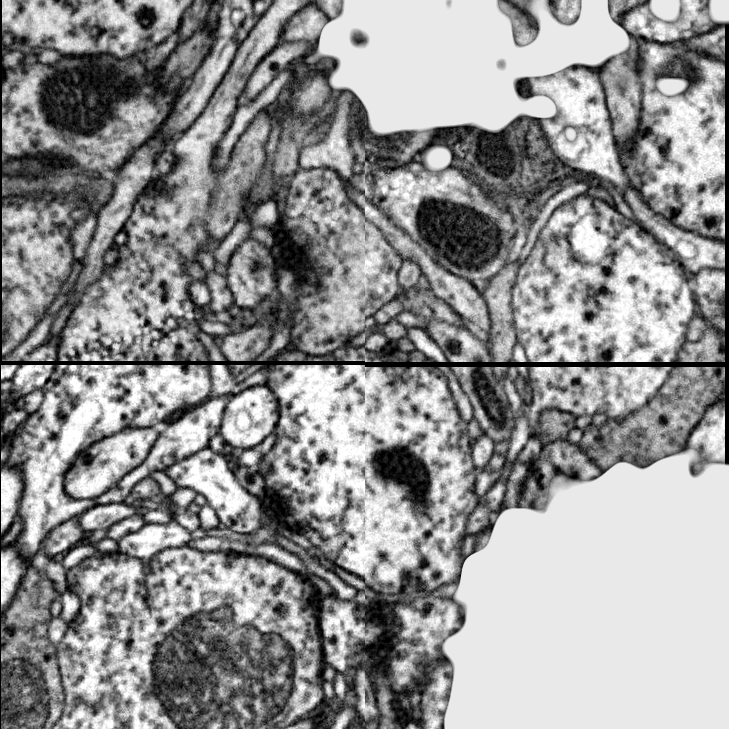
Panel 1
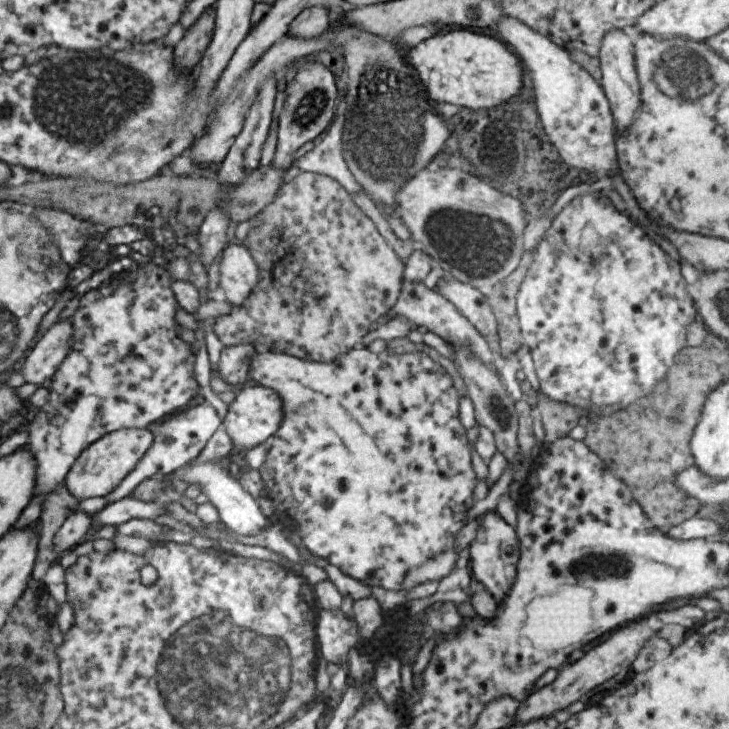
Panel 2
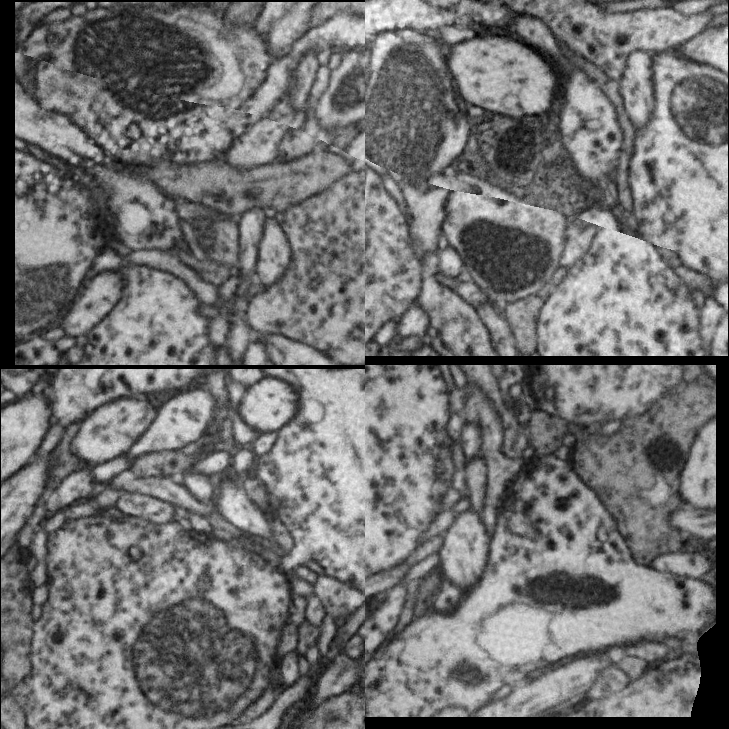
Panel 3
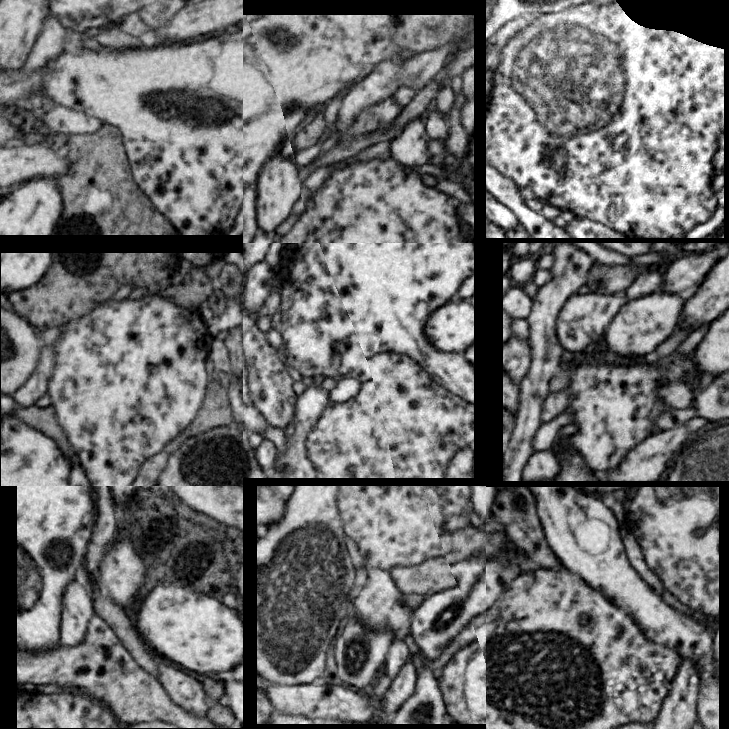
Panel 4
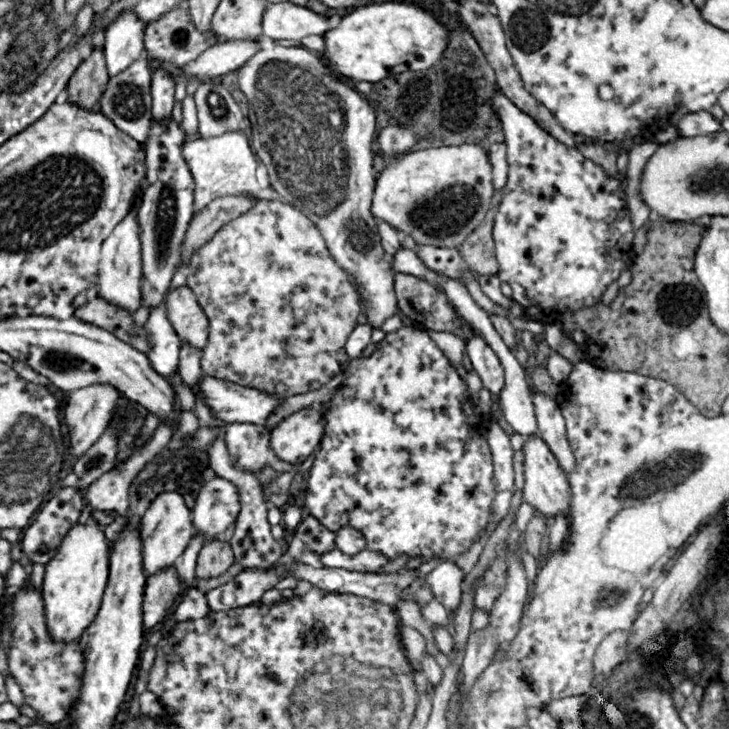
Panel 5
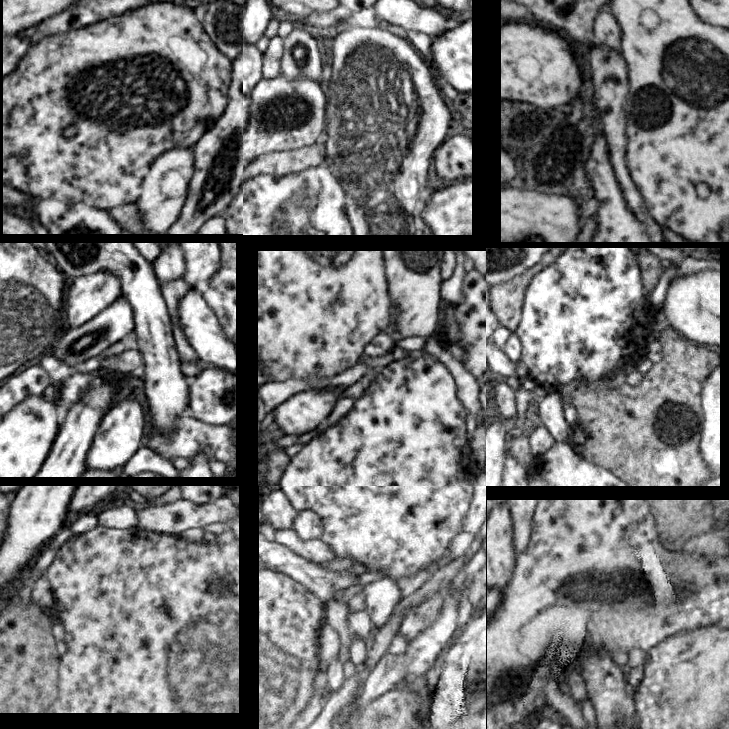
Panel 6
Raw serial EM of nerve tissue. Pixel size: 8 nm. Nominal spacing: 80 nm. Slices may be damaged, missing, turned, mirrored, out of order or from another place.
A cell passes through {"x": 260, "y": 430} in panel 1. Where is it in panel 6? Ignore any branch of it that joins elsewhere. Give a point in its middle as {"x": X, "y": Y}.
{"x": 301, "y": 414}

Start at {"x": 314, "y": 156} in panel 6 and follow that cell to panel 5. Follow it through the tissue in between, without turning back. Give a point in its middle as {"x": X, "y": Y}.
{"x": 203, "y": 225}

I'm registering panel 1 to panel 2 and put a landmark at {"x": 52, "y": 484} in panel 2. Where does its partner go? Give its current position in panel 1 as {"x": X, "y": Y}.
{"x": 52, "y": 483}

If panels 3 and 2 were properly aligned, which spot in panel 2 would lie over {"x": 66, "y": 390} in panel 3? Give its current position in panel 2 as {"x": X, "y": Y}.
{"x": 58, "y": 427}

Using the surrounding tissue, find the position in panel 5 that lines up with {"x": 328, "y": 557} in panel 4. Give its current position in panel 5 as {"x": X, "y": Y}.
{"x": 300, "y": 181}

